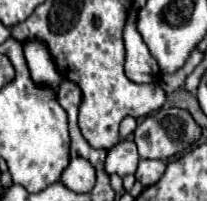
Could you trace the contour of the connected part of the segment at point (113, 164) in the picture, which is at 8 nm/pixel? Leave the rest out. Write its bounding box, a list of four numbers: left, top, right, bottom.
[104,141,140,177]

